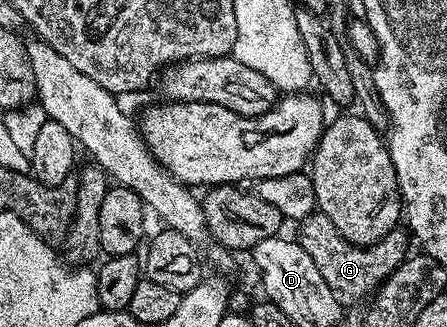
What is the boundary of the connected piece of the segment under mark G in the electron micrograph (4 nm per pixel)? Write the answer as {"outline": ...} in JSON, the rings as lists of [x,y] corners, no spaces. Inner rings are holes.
{"outline":[[[318,212],[310,214],[308,218],[302,219],[298,226],[299,246],[305,248],[305,252],[309,252],[313,264],[317,264],[321,276],[325,276],[325,284],[329,284],[329,288],[344,304],[355,302],[358,298],[366,299],[372,292],[378,291],[383,285],[384,278],[388,278],[409,254],[409,249],[407,250],[409,234],[403,228],[391,230],[372,246],[355,246],[349,240],[345,240],[345,236],[337,232],[337,228],[333,228],[333,220],[329,220],[329,216],[324,214]]]}

